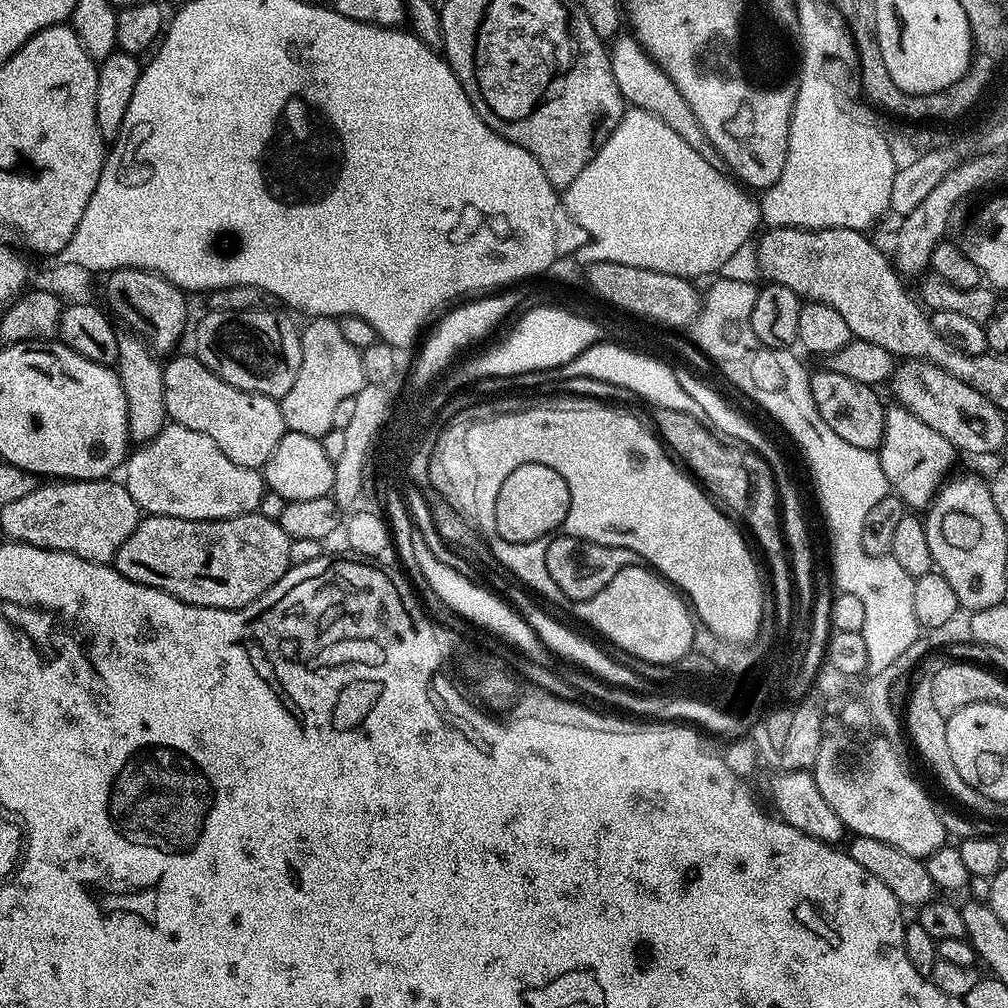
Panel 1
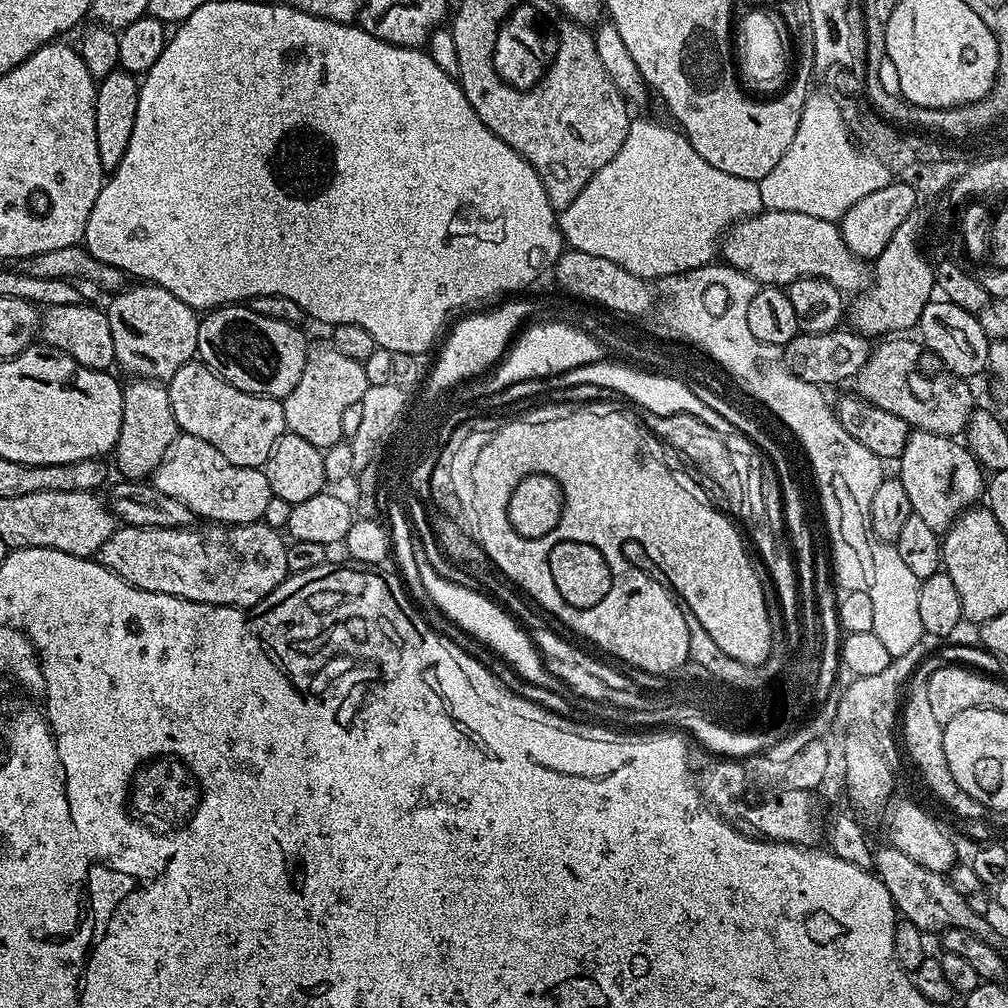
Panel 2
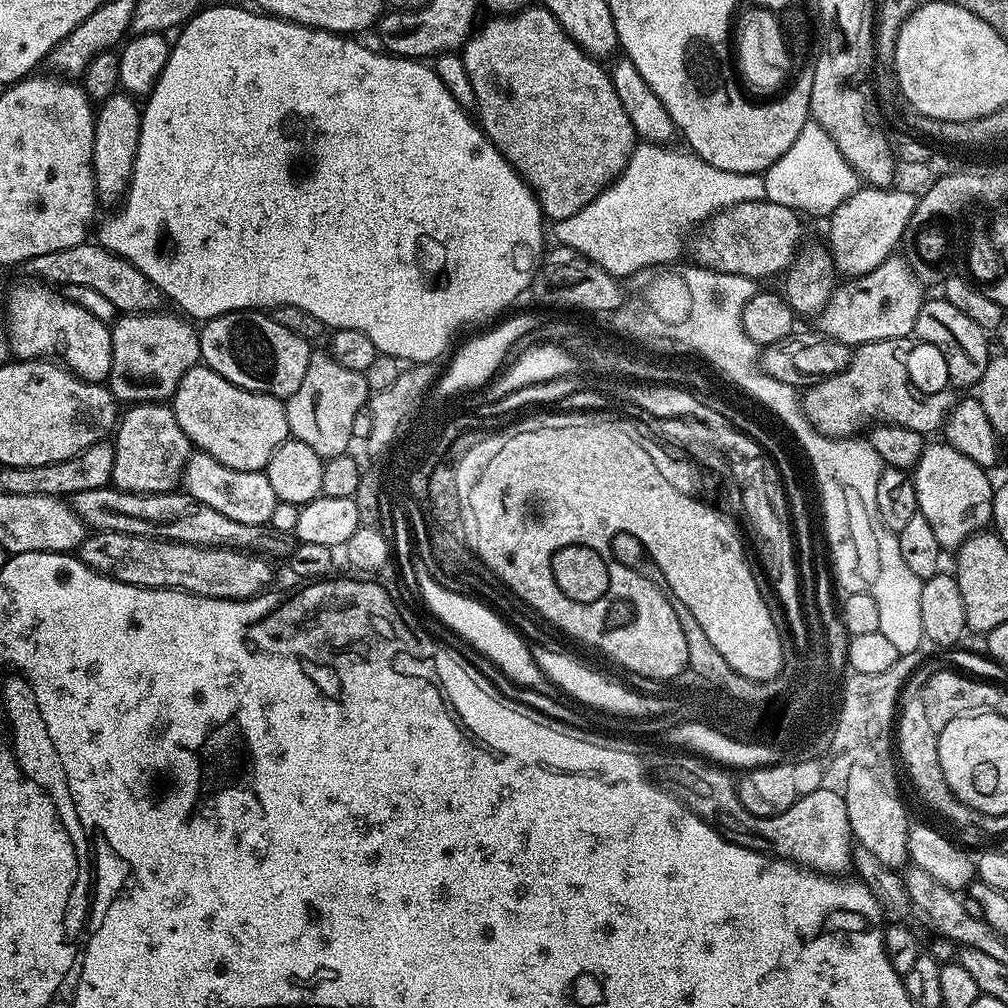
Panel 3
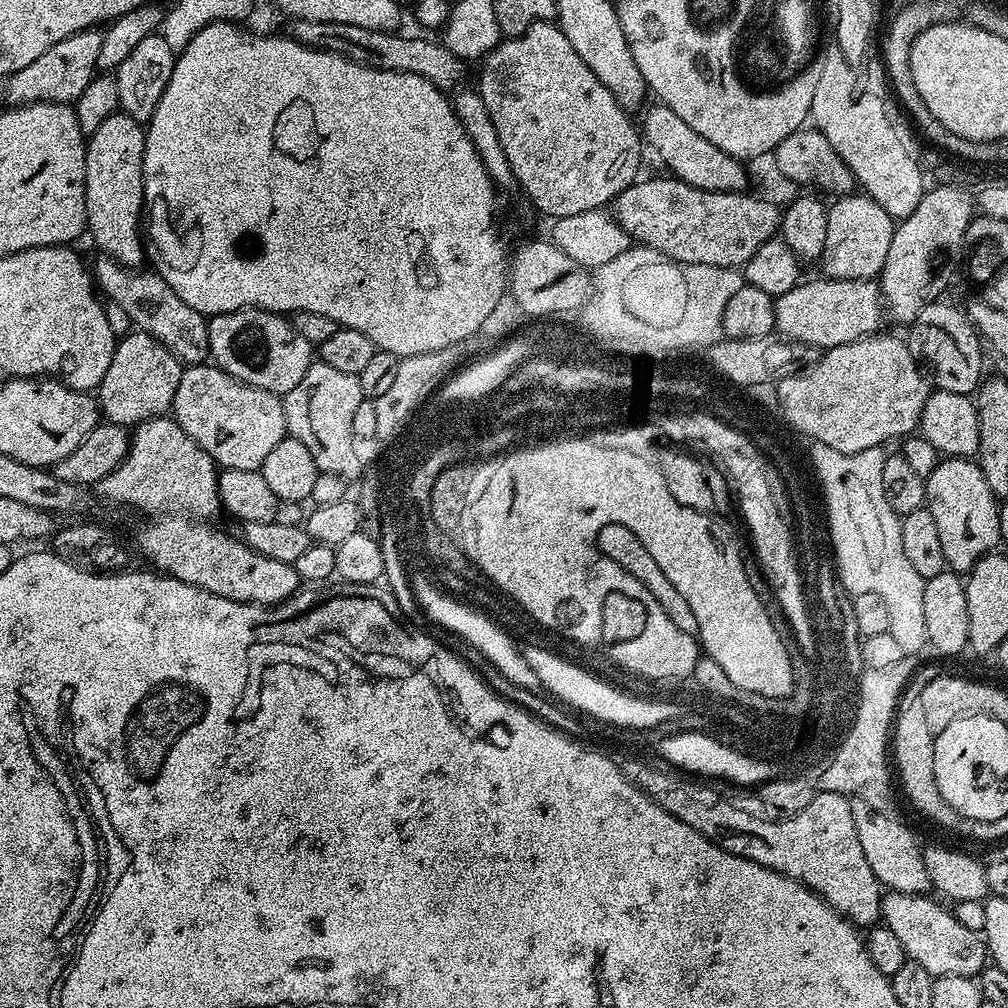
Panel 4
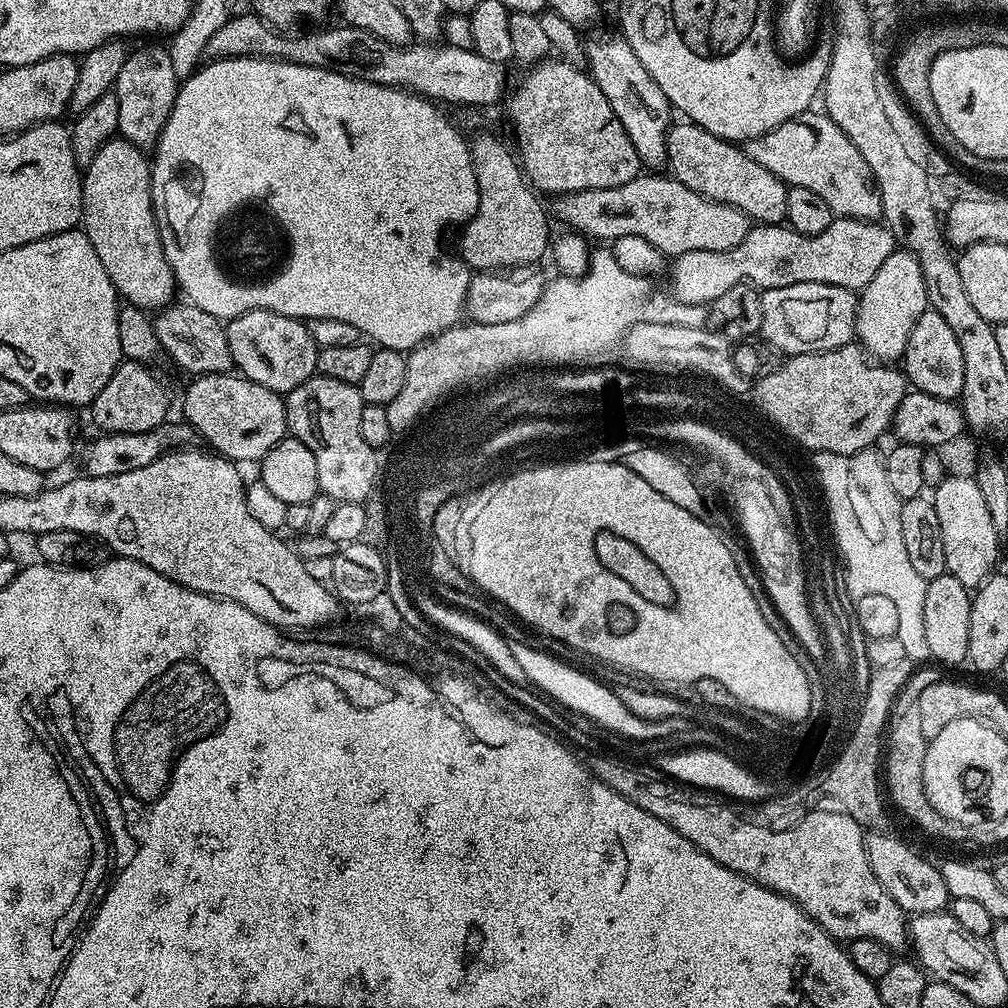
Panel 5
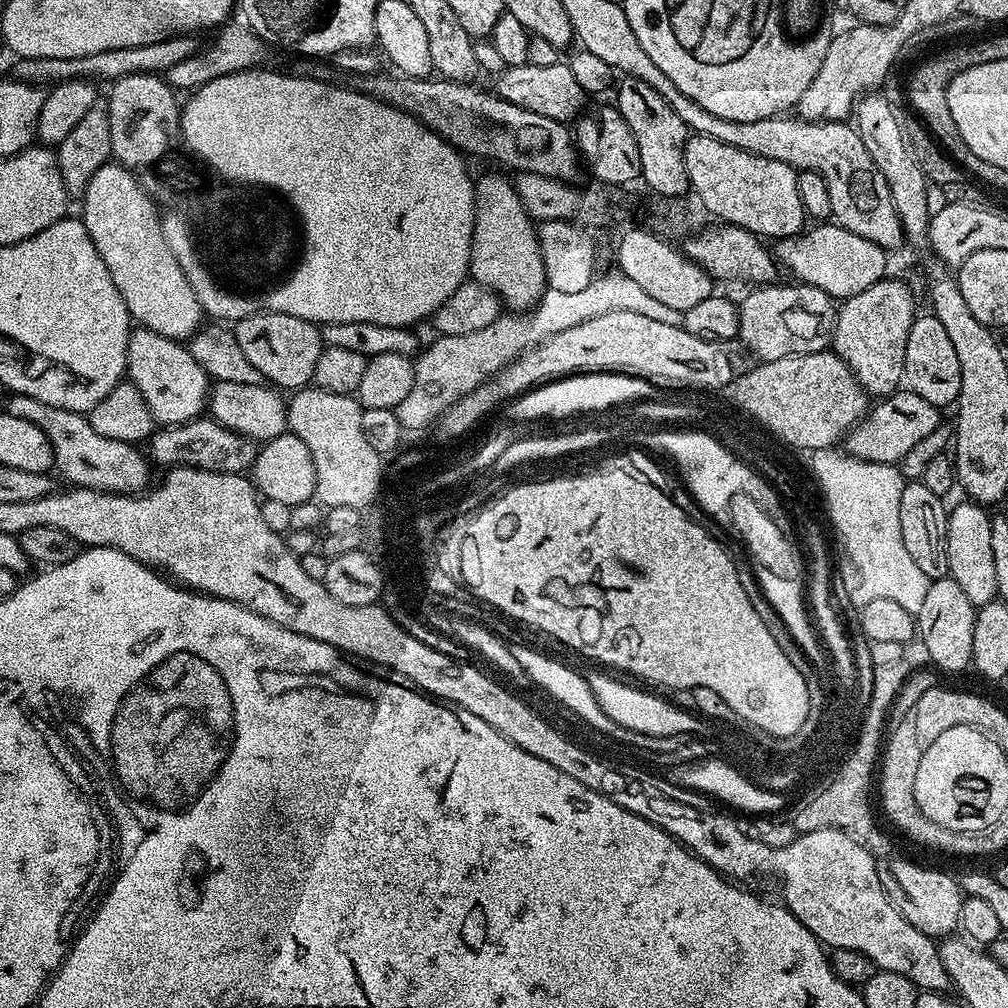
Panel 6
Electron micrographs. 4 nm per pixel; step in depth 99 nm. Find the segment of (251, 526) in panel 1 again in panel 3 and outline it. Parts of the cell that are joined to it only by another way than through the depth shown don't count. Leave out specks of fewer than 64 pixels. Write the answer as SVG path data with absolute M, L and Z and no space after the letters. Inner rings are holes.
M97 532L85 535L84 541L78 549L78 558L88 568L100 573L101 576L111 576L118 582L123 584L133 584L139 588L178 588L181 592L193 592L199 596L209 596L210 598L218 598L219 600L243 600L251 601L251 596L256 596L268 583L272 580L272 568L267 559L263 555L253 554L251 551L237 551L235 548L195 548L193 544L179 544L173 540L153 540L150 536L131 536L130 534L118 534L117 532Z

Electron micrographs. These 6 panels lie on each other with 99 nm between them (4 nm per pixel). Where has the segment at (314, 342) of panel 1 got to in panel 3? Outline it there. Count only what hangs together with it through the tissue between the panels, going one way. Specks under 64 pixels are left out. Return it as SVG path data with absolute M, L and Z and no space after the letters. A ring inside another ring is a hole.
M313 351L310 366L306 366L306 375L302 377L302 386L287 397L288 430L295 439L306 442L306 446L314 449L314 454L322 457L343 456L349 451L348 443L353 443L353 412L348 410L348 402L344 398L344 390L348 390L348 374L346 366L334 362L327 351Z

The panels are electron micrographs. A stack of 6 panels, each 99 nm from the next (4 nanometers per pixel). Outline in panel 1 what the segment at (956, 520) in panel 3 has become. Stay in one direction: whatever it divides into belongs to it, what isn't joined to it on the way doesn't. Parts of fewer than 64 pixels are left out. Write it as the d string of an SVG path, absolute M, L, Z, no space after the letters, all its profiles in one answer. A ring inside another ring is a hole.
M899 406L889 407L885 411L884 440L880 443L878 455L882 462L882 470L888 479L889 489L895 495L900 496L904 505L912 510L927 509L937 492L940 491L940 487L944 485L945 480L949 479L950 473L953 471L953 469L951 470L952 463L958 459L956 449L945 436L938 434L938 430L930 430L930 426L926 426L926 422L922 422L922 418L914 418L914 414L910 410Z

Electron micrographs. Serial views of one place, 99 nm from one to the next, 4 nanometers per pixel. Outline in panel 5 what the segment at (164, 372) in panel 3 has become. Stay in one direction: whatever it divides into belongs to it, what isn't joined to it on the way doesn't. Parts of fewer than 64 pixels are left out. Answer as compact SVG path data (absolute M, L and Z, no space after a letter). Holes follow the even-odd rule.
M124 360L116 367L114 374L110 374L110 382L98 390L92 399L90 411L101 433L142 434L146 430L154 430L169 419L168 392L148 368L151 367L139 360Z

